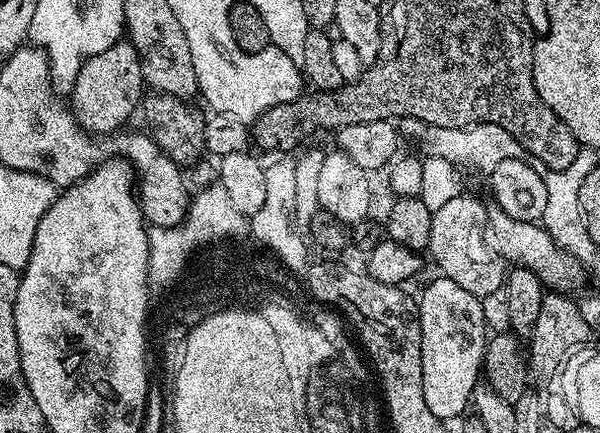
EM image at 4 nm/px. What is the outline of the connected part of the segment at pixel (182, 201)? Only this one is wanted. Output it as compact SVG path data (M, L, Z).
M142 133L120 135L118 151L137 171L137 197L143 208L144 219L152 227L171 229L175 225L181 225L187 215L189 193L183 187L184 171L155 143L150 133Z

